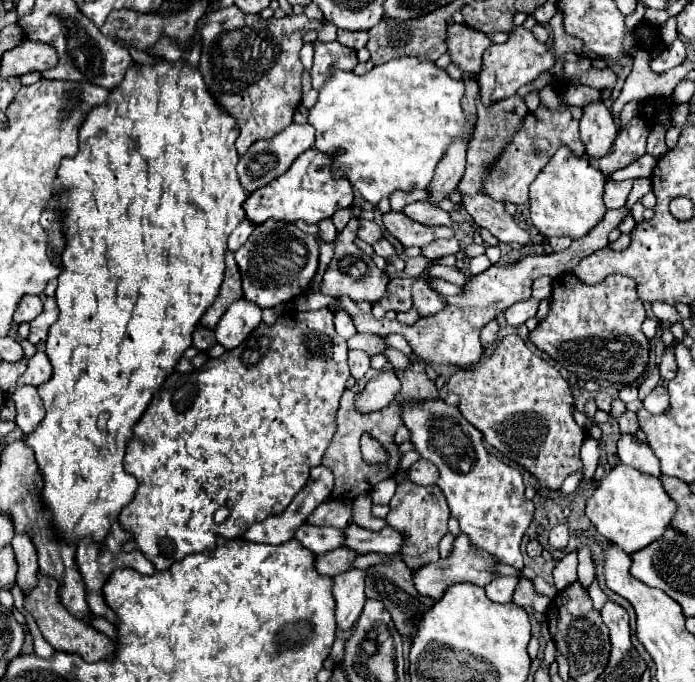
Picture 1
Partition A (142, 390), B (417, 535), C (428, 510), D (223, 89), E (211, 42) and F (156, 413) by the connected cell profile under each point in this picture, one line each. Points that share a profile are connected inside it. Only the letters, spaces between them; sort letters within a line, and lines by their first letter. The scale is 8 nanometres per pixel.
A
B C
D E
F

